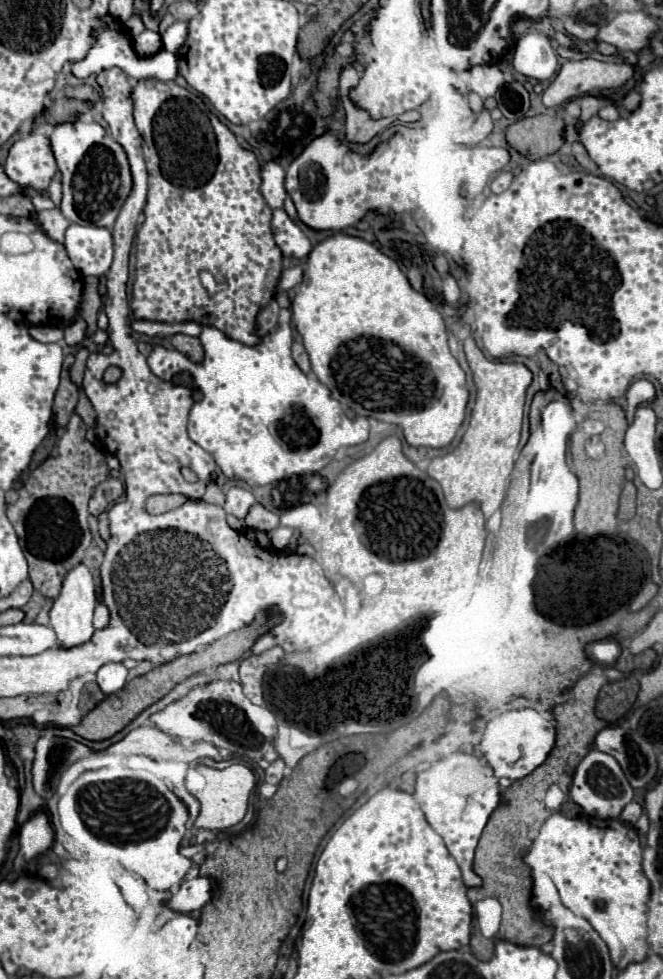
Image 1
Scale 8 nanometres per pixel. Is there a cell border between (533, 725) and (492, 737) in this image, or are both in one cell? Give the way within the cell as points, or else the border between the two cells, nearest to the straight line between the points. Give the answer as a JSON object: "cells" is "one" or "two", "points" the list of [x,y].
{"cells":"one","points":[[517,730]]}

